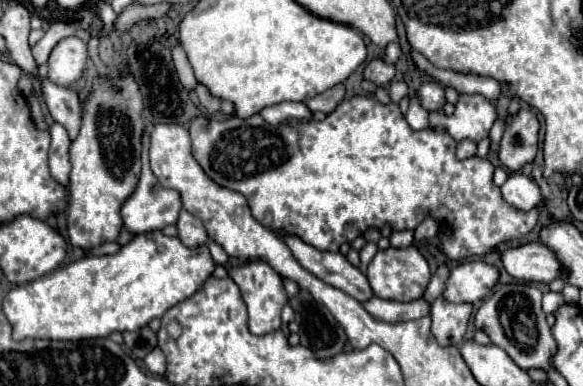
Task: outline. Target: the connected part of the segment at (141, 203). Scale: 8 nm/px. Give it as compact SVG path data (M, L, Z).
M145 133L142 137L142 168L140 181L138 181L138 185L136 185L136 191L124 201L124 205L122 205L122 209L120 209L124 227L126 227L130 233L150 233L150 231L160 231L160 229L164 229L166 225L176 223L178 211L182 209L182 203L180 203L178 193L160 187L158 179L152 175L149 163L149 146L149 136Z

